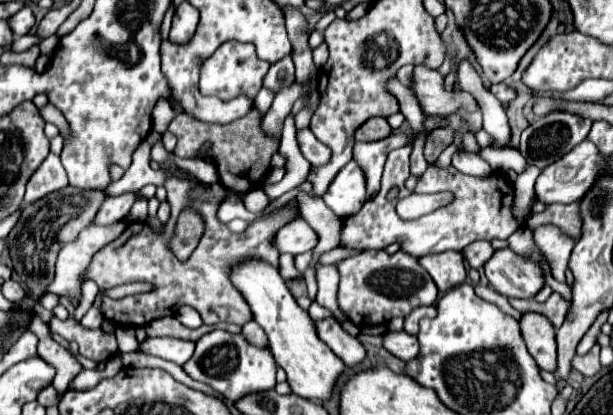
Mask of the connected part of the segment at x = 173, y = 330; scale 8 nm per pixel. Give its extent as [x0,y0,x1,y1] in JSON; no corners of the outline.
[146,317,212,341]

